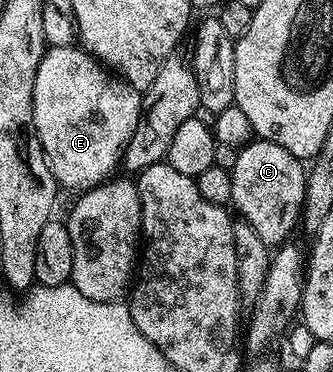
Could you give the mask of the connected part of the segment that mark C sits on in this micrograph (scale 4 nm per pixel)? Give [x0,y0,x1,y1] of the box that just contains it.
[231,139,306,246]

